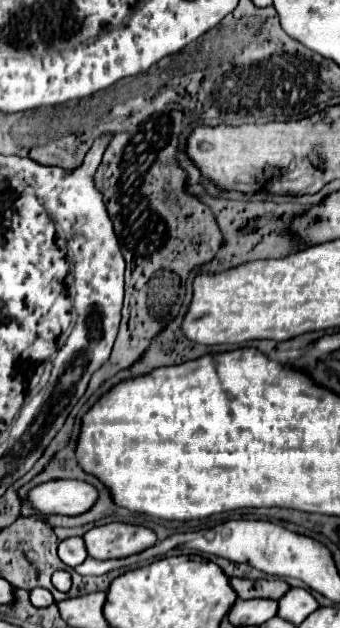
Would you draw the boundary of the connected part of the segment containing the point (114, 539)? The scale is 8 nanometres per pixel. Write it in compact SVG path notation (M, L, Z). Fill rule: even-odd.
M111 522L91 528L85 536L89 556L97 560L125 558L137 554L157 542L155 532L147 526L133 526L125 522Z

